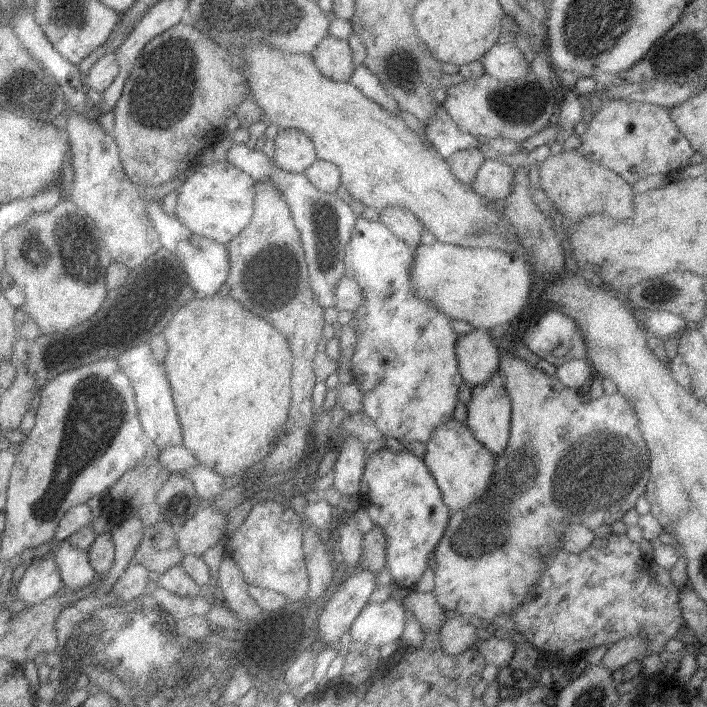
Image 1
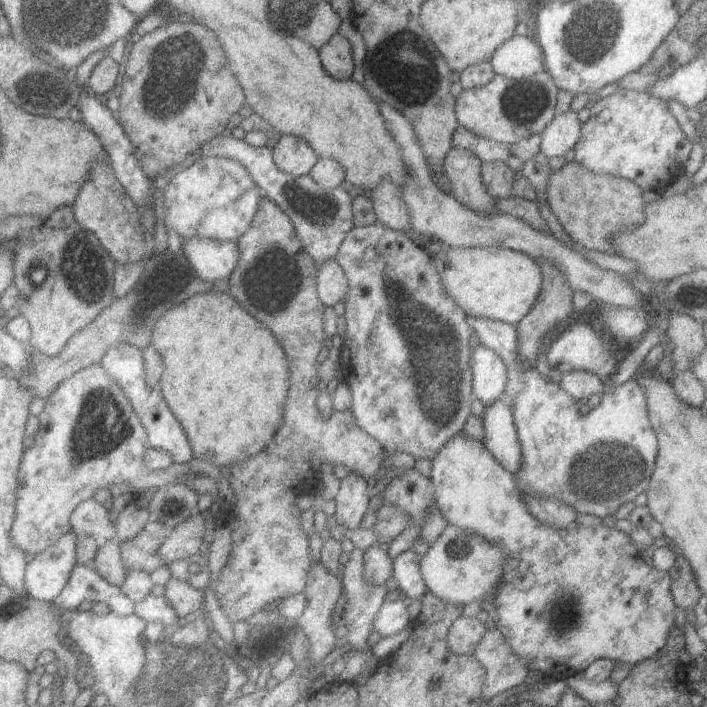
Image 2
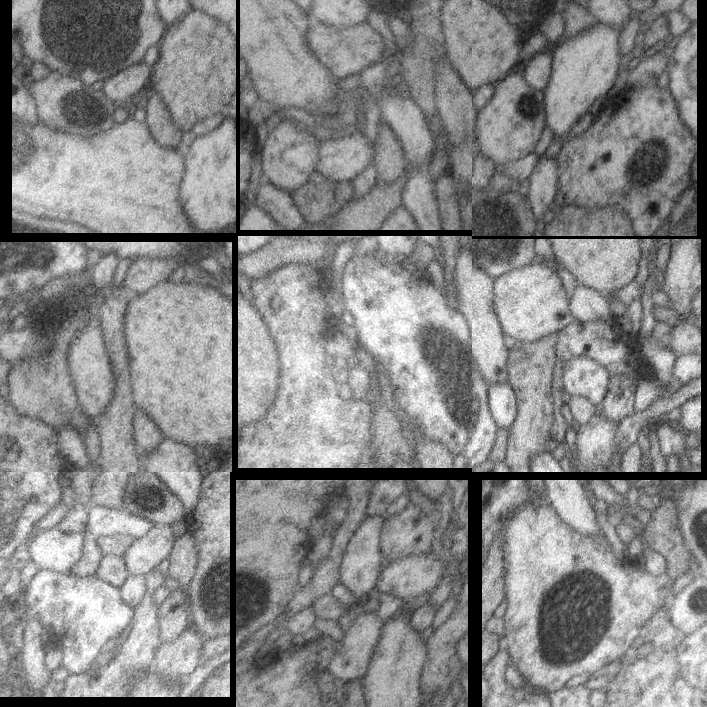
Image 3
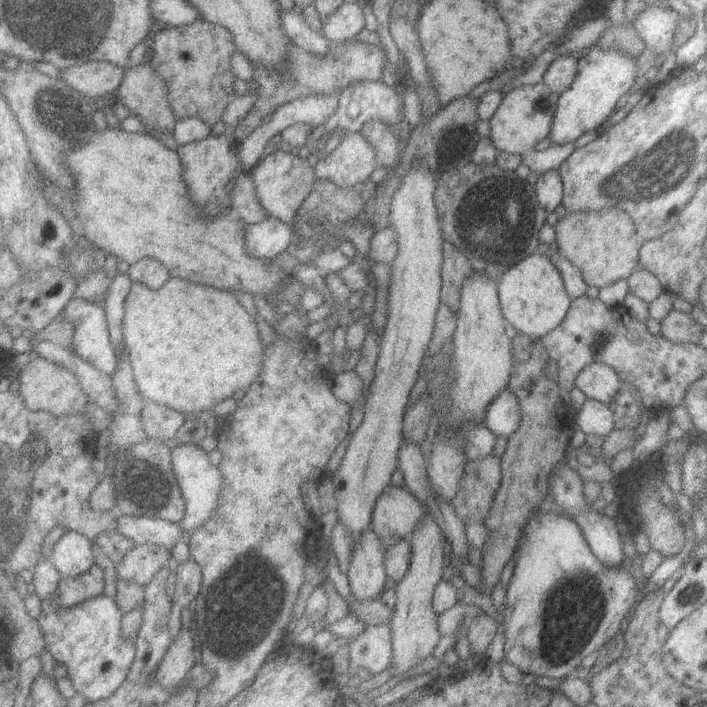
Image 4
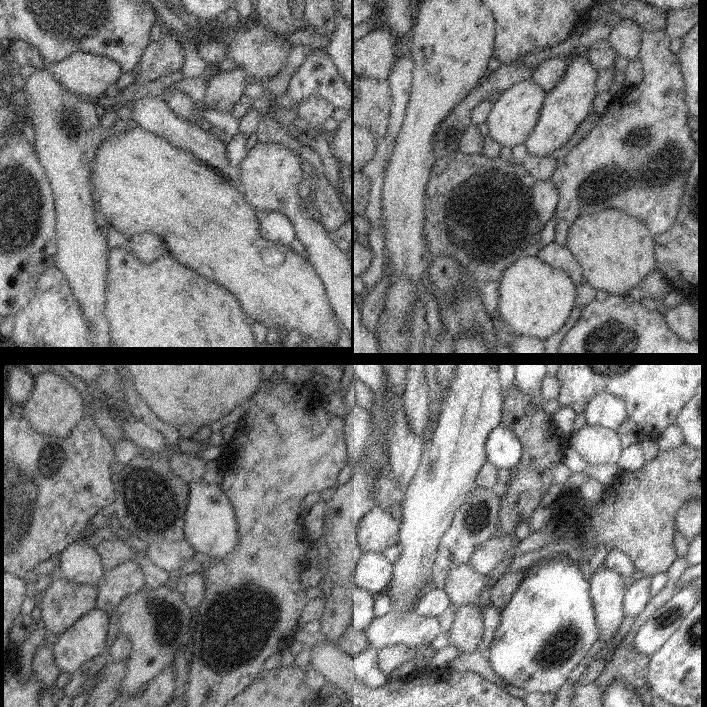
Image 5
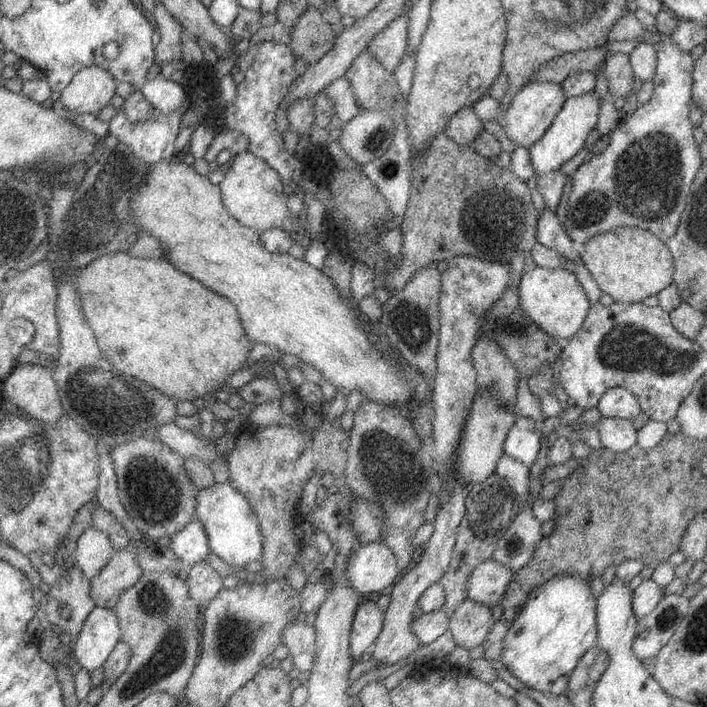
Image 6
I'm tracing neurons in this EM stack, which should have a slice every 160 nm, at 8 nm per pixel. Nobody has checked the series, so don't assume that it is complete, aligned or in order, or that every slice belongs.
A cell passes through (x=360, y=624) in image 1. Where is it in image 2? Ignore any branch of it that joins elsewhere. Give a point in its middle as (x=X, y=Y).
(x=392, y=617)

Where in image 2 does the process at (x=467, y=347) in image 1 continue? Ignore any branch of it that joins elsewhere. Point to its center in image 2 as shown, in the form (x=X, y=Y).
(x=489, y=375)

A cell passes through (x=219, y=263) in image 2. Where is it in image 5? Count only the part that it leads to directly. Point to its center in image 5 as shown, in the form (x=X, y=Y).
(x=275, y=227)

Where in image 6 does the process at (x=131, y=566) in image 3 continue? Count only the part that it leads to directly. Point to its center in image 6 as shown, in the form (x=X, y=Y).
(x=125, y=569)

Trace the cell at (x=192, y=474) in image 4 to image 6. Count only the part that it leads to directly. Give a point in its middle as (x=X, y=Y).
(x=231, y=530)

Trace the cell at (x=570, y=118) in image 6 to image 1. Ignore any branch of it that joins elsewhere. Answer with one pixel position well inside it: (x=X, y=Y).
(x=608, y=9)

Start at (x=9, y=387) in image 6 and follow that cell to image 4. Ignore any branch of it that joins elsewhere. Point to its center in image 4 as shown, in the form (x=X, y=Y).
(x=48, y=387)

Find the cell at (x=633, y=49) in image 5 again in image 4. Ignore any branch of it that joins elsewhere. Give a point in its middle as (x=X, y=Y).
(x=657, y=25)

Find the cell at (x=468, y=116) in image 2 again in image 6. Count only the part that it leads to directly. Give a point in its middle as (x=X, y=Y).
(x=532, y=109)

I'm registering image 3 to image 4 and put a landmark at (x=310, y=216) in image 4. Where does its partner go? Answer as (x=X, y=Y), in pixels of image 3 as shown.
(x=311, y=203)

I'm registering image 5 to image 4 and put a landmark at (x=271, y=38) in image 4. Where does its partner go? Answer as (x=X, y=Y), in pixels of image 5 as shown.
(x=263, y=26)

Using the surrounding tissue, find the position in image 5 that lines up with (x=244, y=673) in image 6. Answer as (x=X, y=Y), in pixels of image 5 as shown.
(x=243, y=672)

